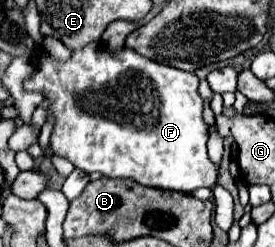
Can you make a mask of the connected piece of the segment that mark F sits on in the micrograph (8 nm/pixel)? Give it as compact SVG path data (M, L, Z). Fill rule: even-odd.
M96 41L96 43L90 43L86 45L84 49L78 49L72 53L72 57L68 61L56 61L54 57L50 55L40 55L38 57L38 69L36 73L24 83L24 87L28 91L42 91L48 101L50 101L50 107L48 111L52 111L54 119L56 119L56 125L54 125L54 131L52 131L52 137L50 137L50 145L54 149L56 155L60 157L66 157L70 163L74 163L74 167L86 171L86 173L94 173L98 171L100 175L104 177L112 177L112 179L132 179L140 185L146 185L146 187L156 187L156 189L172 189L172 191L182 191L182 193L192 193L200 187L212 187L216 185L216 177L218 177L218 167L210 161L208 157L208 151L206 151L206 141L208 141L208 125L204 123L202 119L202 97L198 93L198 77L194 73L188 73L188 71L180 71L180 69L174 69L174 67L168 67L168 65L162 65L162 63L156 63L152 59L146 59L142 55L138 55L136 51L130 51L130 49L120 49L120 51L104 51L104 47Z

